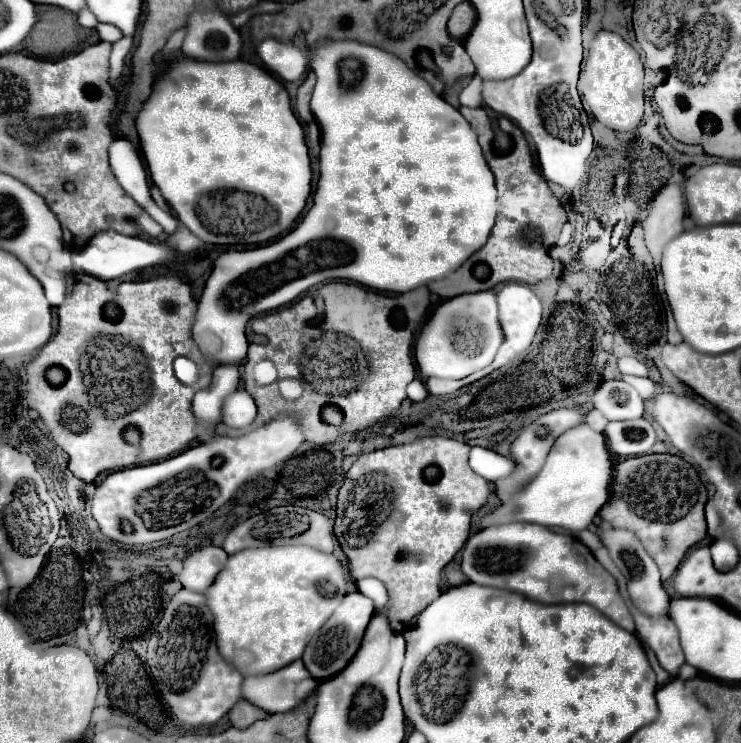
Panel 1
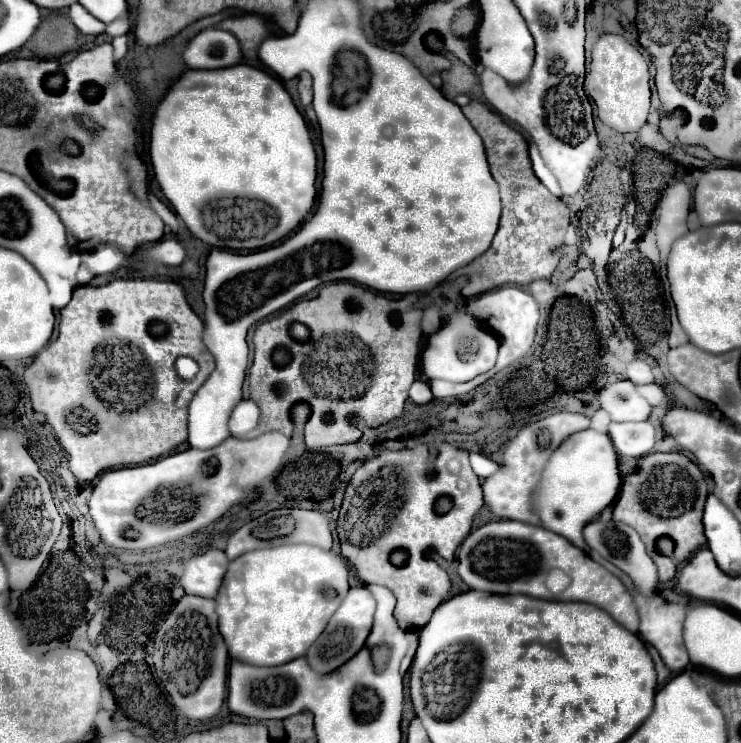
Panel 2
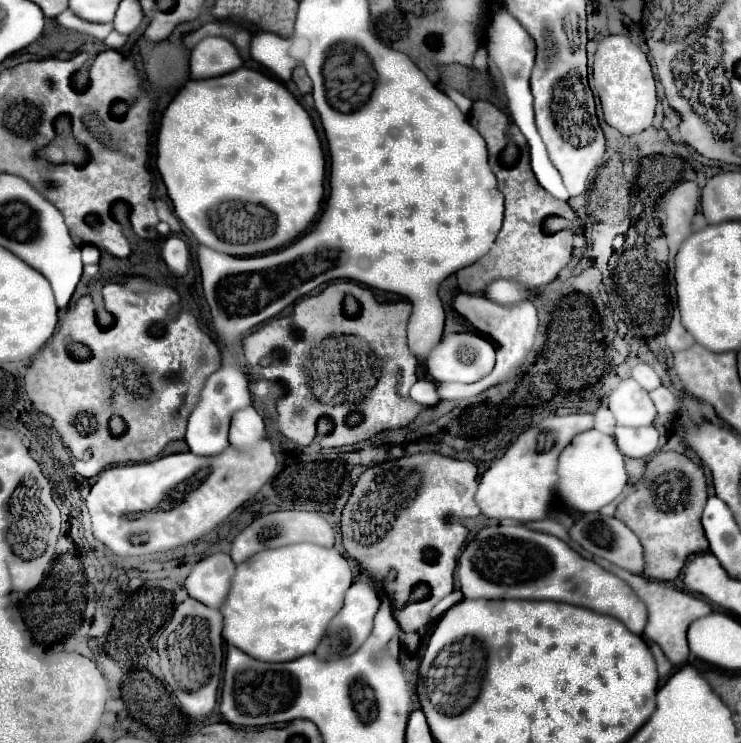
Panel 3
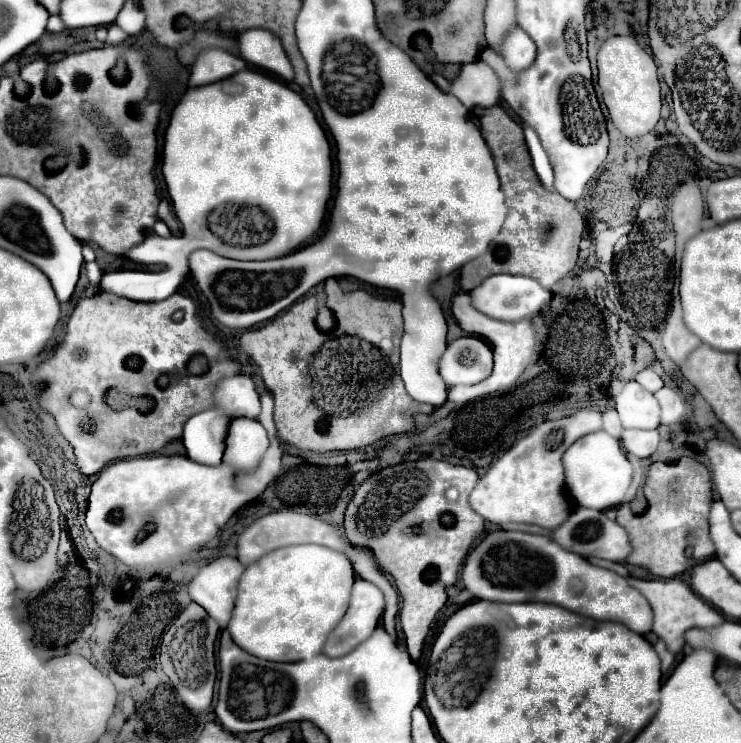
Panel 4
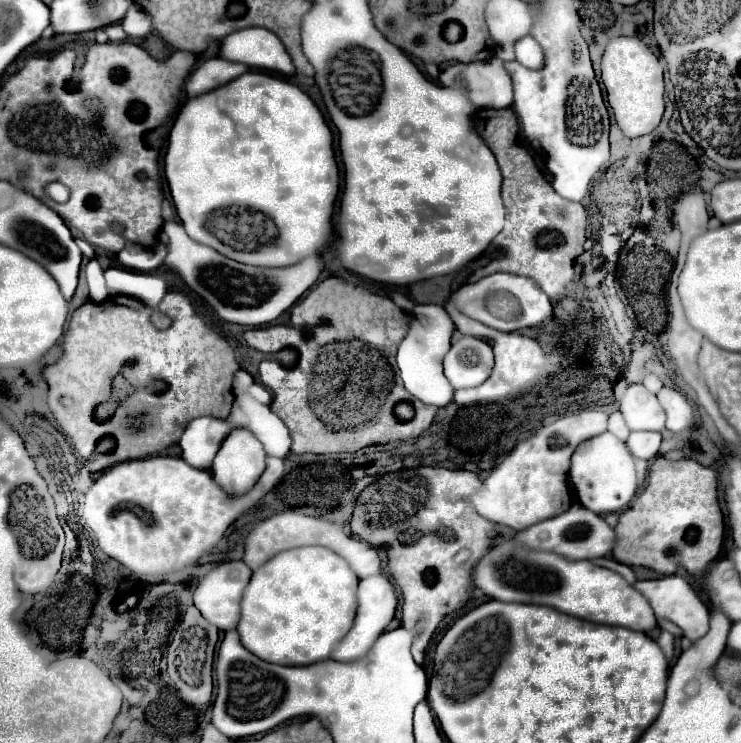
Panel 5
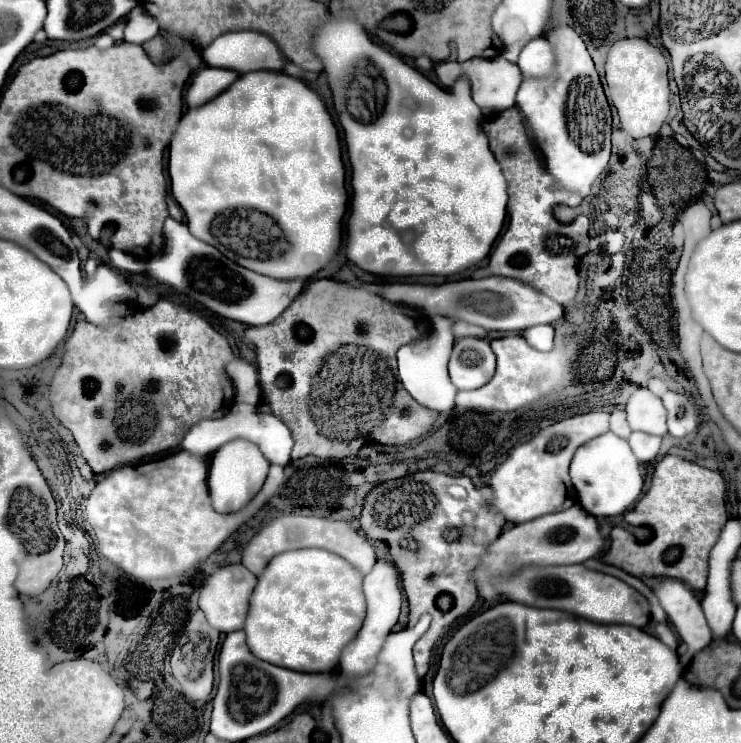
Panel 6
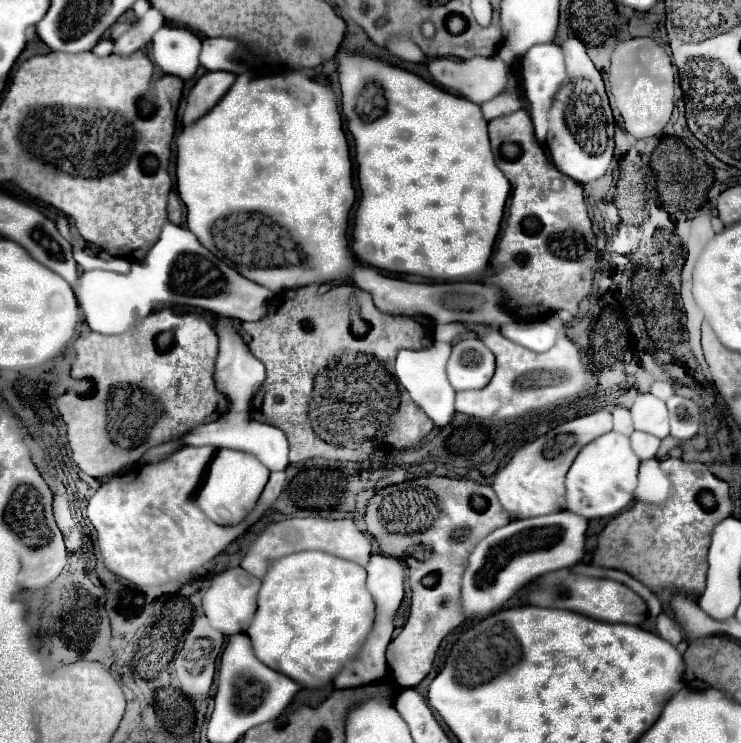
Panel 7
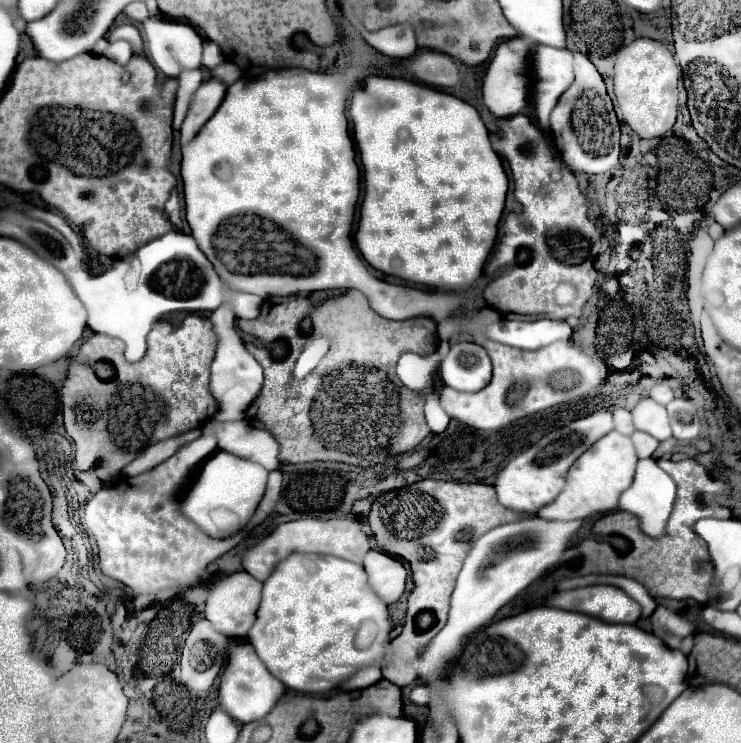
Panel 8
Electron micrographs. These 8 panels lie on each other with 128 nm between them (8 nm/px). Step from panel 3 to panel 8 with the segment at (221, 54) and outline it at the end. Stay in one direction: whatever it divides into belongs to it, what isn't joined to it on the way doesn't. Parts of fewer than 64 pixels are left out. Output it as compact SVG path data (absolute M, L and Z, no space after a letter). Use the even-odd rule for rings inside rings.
M208 78L194 92L186 118L212 118L216 108L226 96L226 84L218 78Z

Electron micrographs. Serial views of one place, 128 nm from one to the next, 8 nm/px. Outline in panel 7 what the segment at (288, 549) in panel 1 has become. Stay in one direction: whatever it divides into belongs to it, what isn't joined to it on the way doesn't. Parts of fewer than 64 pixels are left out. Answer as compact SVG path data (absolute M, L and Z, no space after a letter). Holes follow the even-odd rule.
M294 552L274 560L258 592L258 610L248 628L258 660L292 676L304 688L330 684L372 628L374 604L366 590L366 570L326 552Z

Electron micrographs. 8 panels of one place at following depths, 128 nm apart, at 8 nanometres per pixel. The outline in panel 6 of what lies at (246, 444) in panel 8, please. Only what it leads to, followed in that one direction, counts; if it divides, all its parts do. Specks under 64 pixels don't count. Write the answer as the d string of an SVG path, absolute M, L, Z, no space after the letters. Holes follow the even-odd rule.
M232 410L232 414L226 414L220 420L200 420L186 432L186 436L182 440L182 448L186 452L190 452L192 456L208 458L208 456L212 456L214 450L218 450L220 446L224 446L228 440L234 440L234 438L244 438L244 440L258 444L260 450L264 452L264 456L272 464L286 466L290 462L292 436L290 436L290 430L286 428L286 424L280 418L276 418L274 414L262 414L262 418L260 418L260 414L256 414L256 412L254 414L238 414L236 410Z

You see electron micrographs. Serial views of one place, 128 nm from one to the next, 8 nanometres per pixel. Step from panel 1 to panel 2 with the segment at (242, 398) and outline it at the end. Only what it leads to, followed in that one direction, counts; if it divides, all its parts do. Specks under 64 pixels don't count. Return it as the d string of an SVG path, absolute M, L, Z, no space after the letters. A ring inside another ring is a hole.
M240 400L236 404L236 408L232 410L232 416L230 416L230 422L228 422L232 436L250 434L256 428L258 416L260 416L260 410L252 400Z

